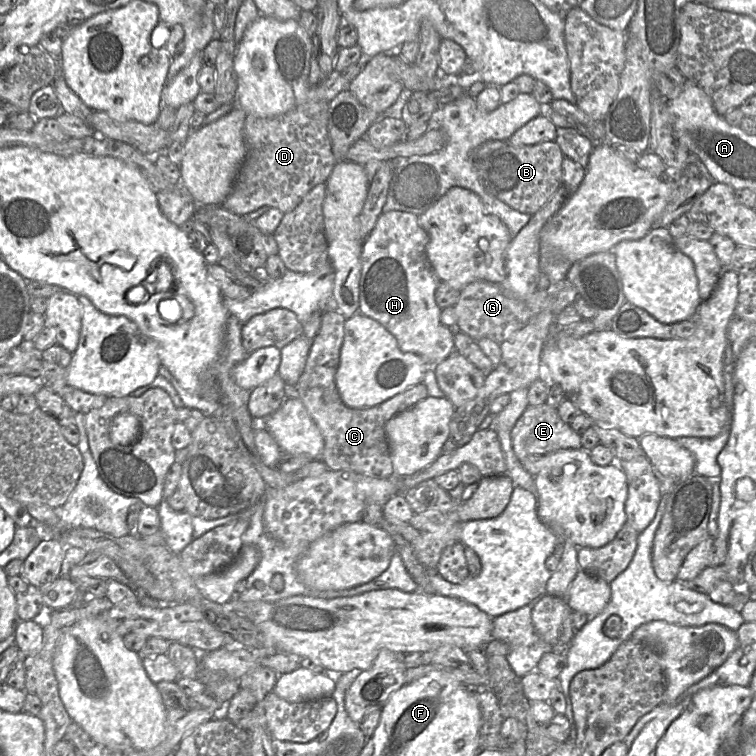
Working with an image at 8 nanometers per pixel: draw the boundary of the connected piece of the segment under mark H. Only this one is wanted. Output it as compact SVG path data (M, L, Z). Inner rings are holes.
M396 210L380 214L362 246L358 312L386 328L396 338L401 351L415 353L433 367L452 354L455 347L454 329L441 323L441 309L434 299L440 279L427 259L427 242L428 236L419 225L417 215Z

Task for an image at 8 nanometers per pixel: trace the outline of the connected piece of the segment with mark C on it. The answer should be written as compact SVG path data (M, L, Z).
M327 311L321 316L320 329L311 342L305 368L296 386L295 395L303 402L307 412L319 428L324 439L321 460L330 470L352 471L374 478L394 476L389 444L385 433L385 424L396 414L412 407L428 397L427 388L423 383L414 385L407 390L387 399L386 401L367 408L350 408L344 404L335 383L335 374L339 365L340 350L344 339L344 323L346 318L338 311Z

